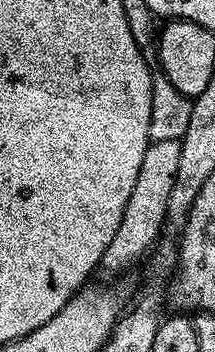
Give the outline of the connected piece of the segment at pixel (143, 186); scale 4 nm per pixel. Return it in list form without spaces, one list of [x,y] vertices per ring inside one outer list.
[[[155,141],[147,147],[143,163],[139,163],[139,176],[135,178],[135,187],[131,187],[131,199],[127,199],[127,207],[123,207],[119,231],[115,231],[111,243],[107,243],[107,251],[103,251],[100,264],[102,270],[117,273],[120,269],[135,264],[145,252],[148,254],[157,245],[163,233],[171,187],[175,187],[179,171],[180,150],[180,141]]]

